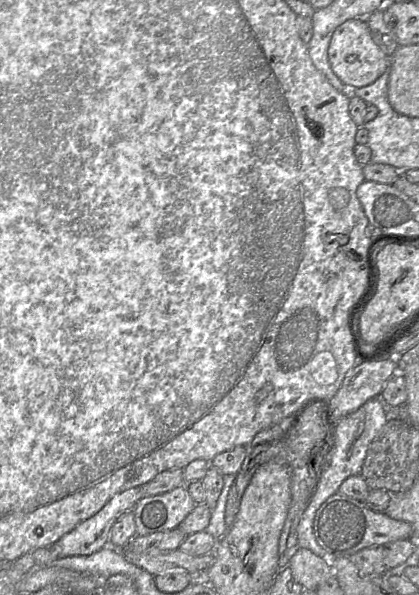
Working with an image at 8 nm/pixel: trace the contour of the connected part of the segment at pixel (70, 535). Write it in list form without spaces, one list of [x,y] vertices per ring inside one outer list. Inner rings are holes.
[[[141,487],[114,495],[94,516],[80,522],[48,548],[52,548],[57,557],[70,557],[91,555],[109,546],[109,532],[113,524],[123,513],[132,511],[141,498]]]

